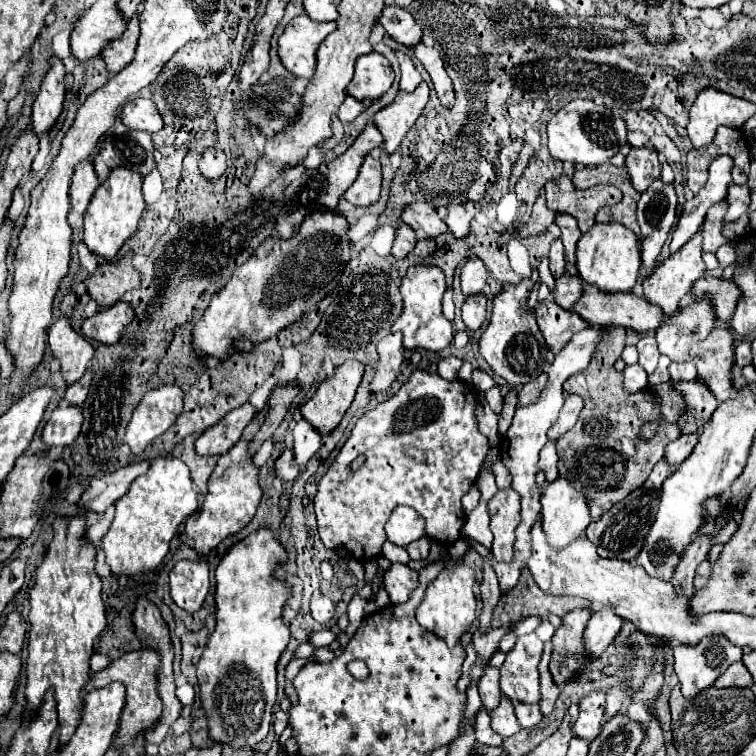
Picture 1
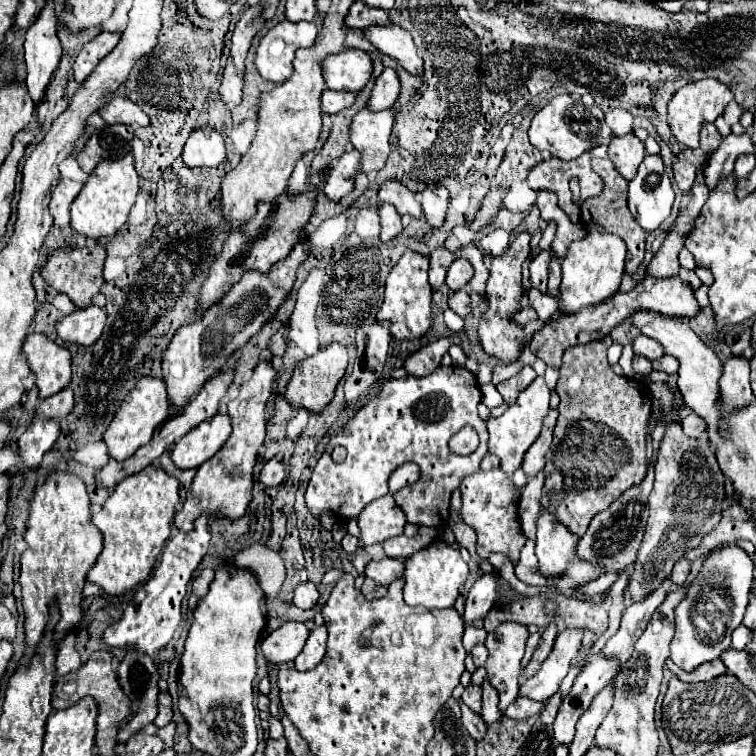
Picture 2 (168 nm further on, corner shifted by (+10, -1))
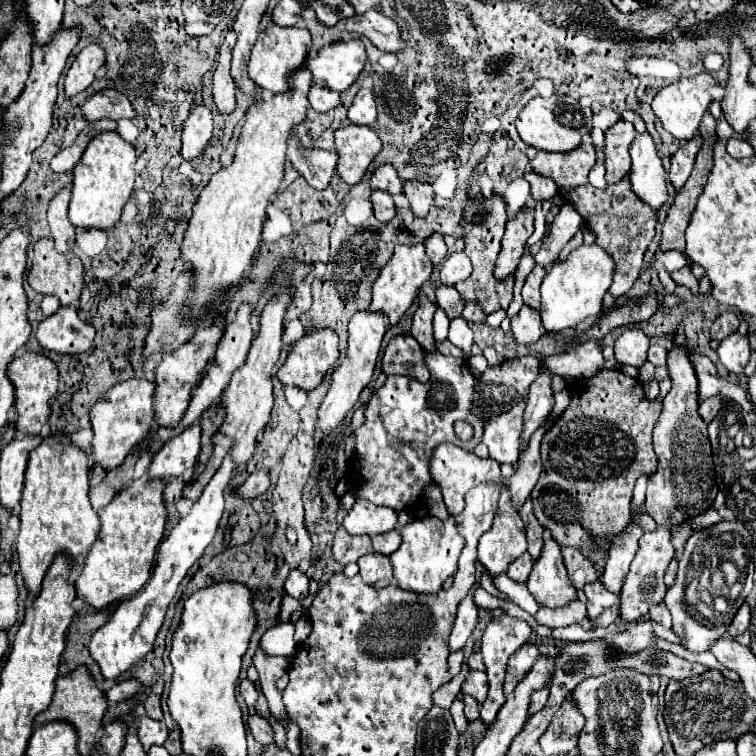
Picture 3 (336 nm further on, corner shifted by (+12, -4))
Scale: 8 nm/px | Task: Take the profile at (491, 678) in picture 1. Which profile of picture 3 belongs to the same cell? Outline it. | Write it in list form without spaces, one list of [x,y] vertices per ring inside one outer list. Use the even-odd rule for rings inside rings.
[[[462,694],[462,702],[466,704],[466,718],[472,722],[480,716],[480,704],[470,694]]]

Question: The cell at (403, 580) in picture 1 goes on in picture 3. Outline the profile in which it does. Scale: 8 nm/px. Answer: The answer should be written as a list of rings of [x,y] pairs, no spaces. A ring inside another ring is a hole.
[[[368,554],[358,560],[360,576],[366,584],[374,584],[378,580],[392,580],[392,564],[384,554]]]

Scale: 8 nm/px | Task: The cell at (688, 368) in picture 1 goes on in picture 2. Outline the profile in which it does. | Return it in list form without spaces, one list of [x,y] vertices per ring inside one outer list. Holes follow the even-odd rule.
[[[662,355],[660,359],[652,361],[652,367],[656,371],[666,371],[670,375],[676,375],[676,371],[678,371],[678,359],[674,359],[672,355]]]

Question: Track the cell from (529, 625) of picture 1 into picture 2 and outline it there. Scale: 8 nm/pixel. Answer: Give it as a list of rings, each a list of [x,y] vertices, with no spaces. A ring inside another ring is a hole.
[[[466,627],[464,629],[464,637],[462,637],[462,643],[464,643],[464,647],[466,647],[466,651],[470,651],[474,645],[478,645],[478,643],[484,643],[484,639],[486,639],[486,631],[482,629],[482,627]]]

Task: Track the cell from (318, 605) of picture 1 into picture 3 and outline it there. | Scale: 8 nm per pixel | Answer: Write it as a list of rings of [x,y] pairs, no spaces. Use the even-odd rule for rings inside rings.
[[[292,570],[284,588],[286,588],[286,594],[290,594],[296,600],[302,600],[304,596],[308,596],[308,578],[302,572]]]

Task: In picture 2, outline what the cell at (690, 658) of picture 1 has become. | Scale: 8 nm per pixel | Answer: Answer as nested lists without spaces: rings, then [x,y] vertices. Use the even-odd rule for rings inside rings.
[[[732,543],[732,545],[722,547],[722,549],[712,551],[710,557],[704,561],[700,573],[692,575],[690,587],[686,589],[686,597],[674,609],[676,633],[674,633],[674,639],[672,639],[672,645],[670,645],[670,659],[680,669],[694,671],[694,667],[698,667],[700,663],[718,659],[722,651],[730,649],[730,635],[742,623],[744,611],[746,611],[746,605],[748,605],[748,593],[750,593],[750,587],[752,587],[752,571],[754,571],[754,565],[752,565],[748,553],[742,547]]]

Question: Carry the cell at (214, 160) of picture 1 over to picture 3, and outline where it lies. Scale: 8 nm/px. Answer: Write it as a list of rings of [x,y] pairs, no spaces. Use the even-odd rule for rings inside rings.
[[[196,106],[182,128],[182,158],[192,162],[204,156],[212,138],[212,114],[206,106]]]

